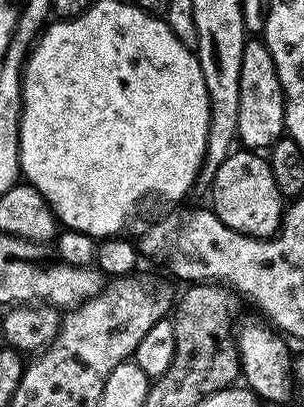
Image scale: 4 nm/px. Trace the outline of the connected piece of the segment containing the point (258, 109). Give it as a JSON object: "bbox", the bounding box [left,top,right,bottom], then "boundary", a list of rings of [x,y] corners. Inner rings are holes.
{"bbox":[237,37,285,151],"boundary":[[[248,37],[245,52],[241,55],[241,100],[237,119],[238,141],[248,150],[266,151],[278,138],[284,137],[285,96],[281,88],[281,76],[277,76],[277,64],[269,56],[269,48],[262,37]]]}

